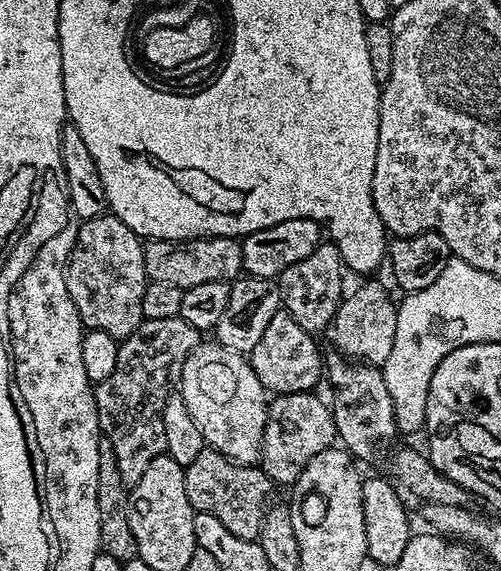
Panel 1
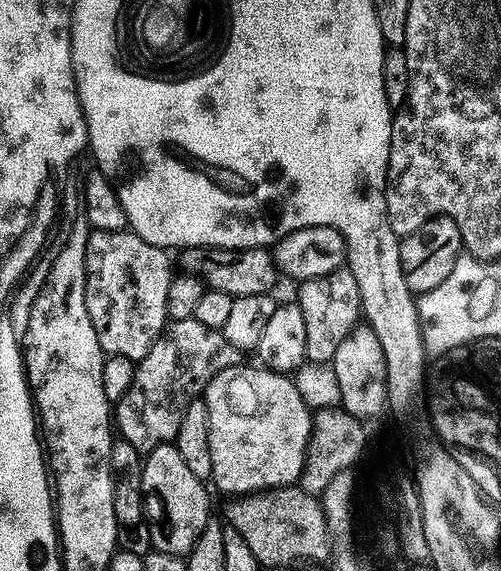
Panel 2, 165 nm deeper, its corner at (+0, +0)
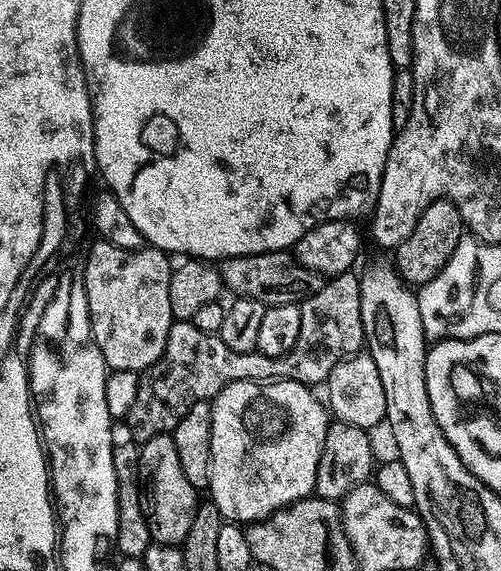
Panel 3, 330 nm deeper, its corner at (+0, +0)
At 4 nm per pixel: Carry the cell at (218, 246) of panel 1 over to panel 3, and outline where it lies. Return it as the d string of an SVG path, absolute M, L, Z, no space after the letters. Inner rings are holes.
M291 251L263 252L262 254L250 254L249 256L230 256L226 260L219 261L220 278L225 289L233 293L233 297L254 298L266 306L273 304L300 304L307 298L315 295L322 287L322 277L318 272L312 272L309 268L303 268L298 263Z

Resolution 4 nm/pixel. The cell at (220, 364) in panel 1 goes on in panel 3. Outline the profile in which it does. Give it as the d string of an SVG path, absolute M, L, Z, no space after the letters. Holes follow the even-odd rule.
M273 379L271 382L261 382L260 380L243 380L227 384L212 405L212 437L210 438L210 454L212 455L212 471L210 473L210 496L211 503L215 504L220 511L221 517L228 522L255 522L264 520L267 516L278 511L280 508L287 508L289 504L294 504L298 500L307 500L315 493L316 475L318 474L318 462L322 454L322 446L326 442L326 430L330 423L330 412L315 400L311 387L306 384L299 384L292 380Z

